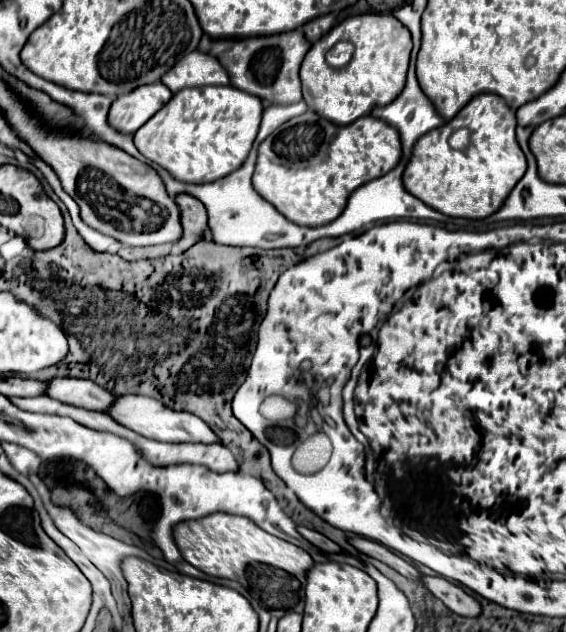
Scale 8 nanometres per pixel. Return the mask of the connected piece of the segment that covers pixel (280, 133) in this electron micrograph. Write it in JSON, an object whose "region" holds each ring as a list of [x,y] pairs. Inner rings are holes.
{"region":[[[305,113],[287,121],[259,145],[253,189],[289,221],[319,227],[337,219],[347,197],[359,185],[391,171],[399,157],[399,133],[381,119],[361,117],[339,127],[323,117],[307,121]]]}

